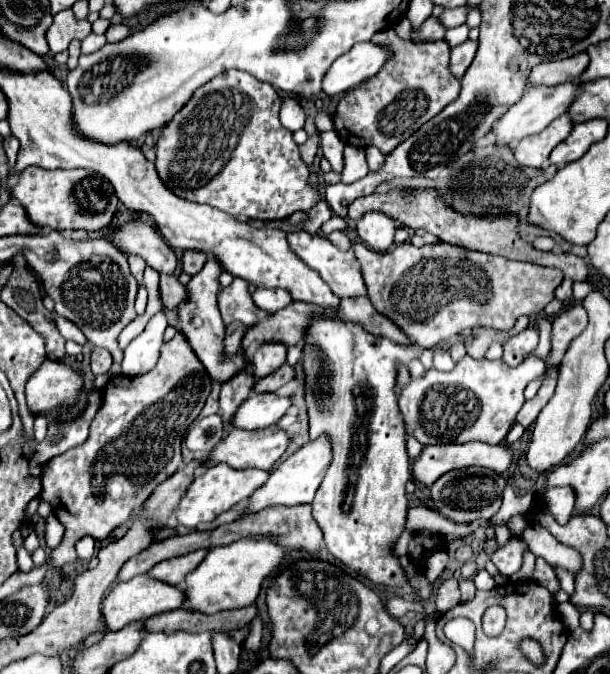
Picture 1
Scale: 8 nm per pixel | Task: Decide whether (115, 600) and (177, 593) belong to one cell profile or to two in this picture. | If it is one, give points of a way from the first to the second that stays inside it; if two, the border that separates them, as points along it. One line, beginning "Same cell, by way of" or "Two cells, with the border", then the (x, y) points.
Same cell, by way of (146, 602)

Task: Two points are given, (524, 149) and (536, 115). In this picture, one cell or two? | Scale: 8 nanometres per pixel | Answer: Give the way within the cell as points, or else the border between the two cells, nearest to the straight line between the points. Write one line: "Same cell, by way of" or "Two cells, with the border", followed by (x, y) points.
Two cells, with the border (512, 145), (527, 136), (538, 134), (551, 124), (553, 120), (568, 113)

